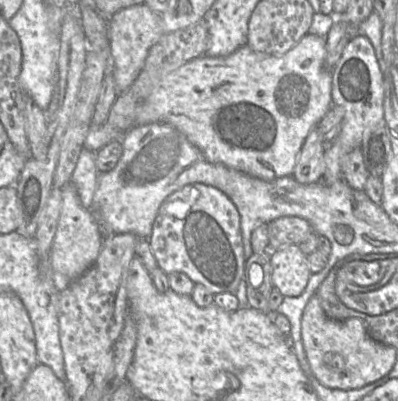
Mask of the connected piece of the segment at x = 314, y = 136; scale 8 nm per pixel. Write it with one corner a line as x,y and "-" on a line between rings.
318,127
309,132
297,157
292,177
301,184
313,184
322,180
325,171
324,143

